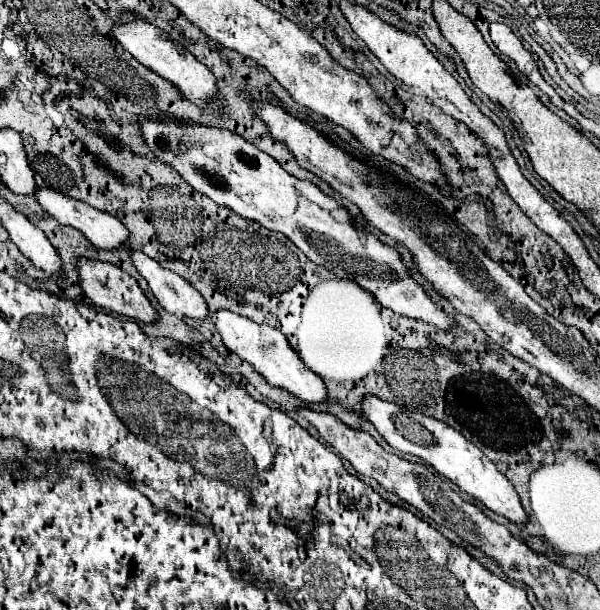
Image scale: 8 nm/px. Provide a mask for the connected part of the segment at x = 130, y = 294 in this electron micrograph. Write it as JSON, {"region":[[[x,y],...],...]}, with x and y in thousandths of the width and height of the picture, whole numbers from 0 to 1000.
{"region":[[[140,428],[140,434],[133,434],[133,470],[137,470],[140,484],[160,503],[173,503],[173,507],[180,507],[187,513],[210,516],[210,520],[220,520],[220,523],[240,526],[240,530],[253,530],[263,520],[260,510],[257,510],[257,503],[243,490],[243,484],[237,484],[227,457],[220,451],[213,451],[210,444],[203,444],[200,438],[187,434],[187,431]]]}

